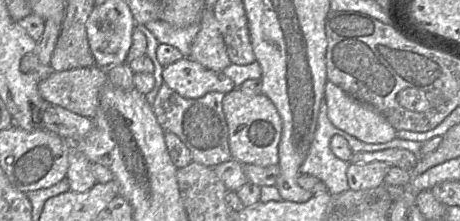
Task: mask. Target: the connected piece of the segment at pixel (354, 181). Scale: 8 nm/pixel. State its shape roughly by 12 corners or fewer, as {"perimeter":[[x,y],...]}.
{"perimeter":[[386,162],[350,164],[349,189],[383,185]]}

